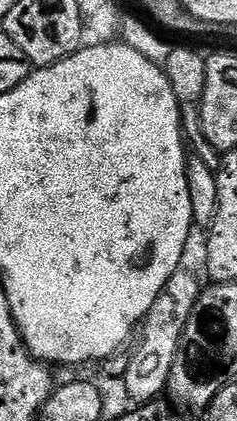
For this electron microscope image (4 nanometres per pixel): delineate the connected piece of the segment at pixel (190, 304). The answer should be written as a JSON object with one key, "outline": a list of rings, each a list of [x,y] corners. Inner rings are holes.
{"outline":[[[181,269],[174,272],[170,281],[166,281],[162,293],[158,293],[139,332],[140,344],[136,351],[131,352],[130,367],[122,378],[125,393],[136,402],[133,404],[151,403],[153,399],[159,399],[167,392],[170,369],[181,354],[180,343],[185,342],[184,330],[194,309],[194,301],[198,301],[201,290],[202,283],[187,269]]]}

